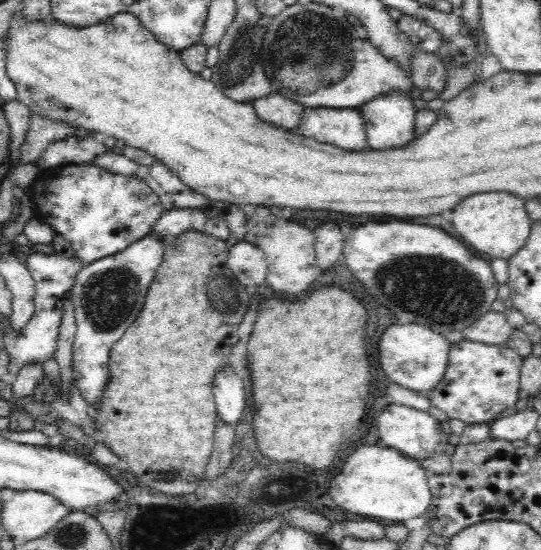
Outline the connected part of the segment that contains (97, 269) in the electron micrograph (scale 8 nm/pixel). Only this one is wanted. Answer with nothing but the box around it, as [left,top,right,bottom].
[70,232,167,406]

